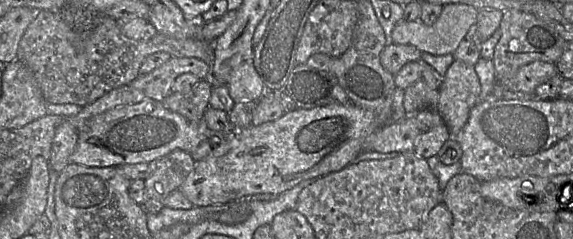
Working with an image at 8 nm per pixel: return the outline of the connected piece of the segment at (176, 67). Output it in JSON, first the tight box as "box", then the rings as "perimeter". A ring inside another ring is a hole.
{"box":[127,57,211,102],"perimeter":[[[171,57],[164,65],[149,74],[140,75],[127,86],[135,93],[135,102],[145,99],[163,102],[172,93],[175,80],[182,74],[193,74],[206,80],[211,74],[211,65],[193,57]]]}

